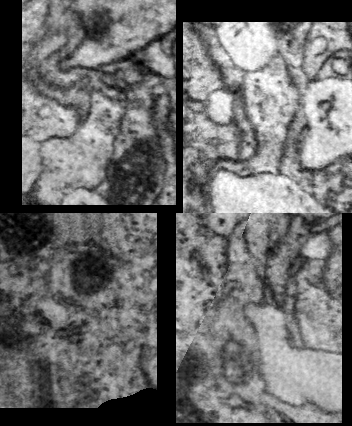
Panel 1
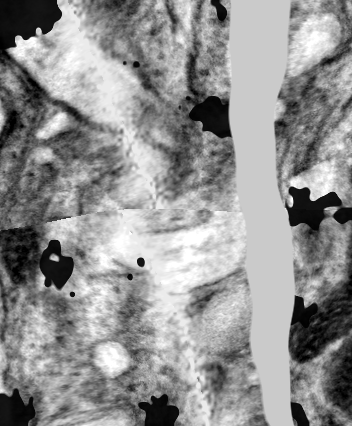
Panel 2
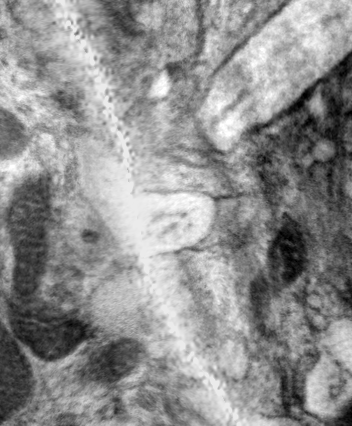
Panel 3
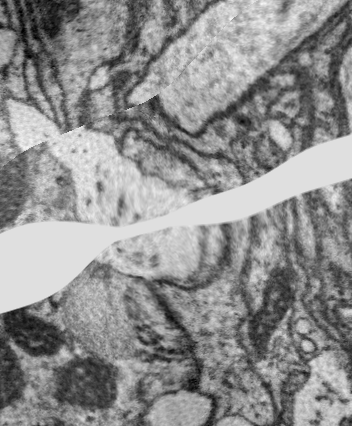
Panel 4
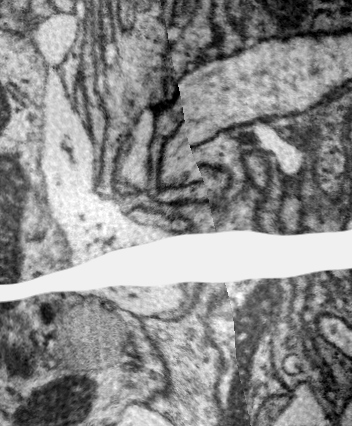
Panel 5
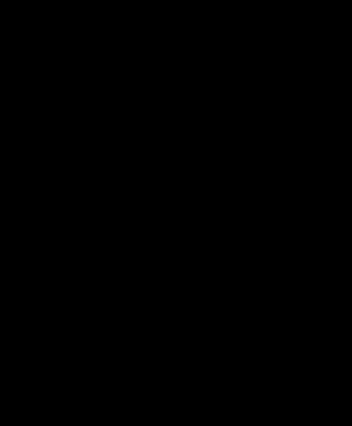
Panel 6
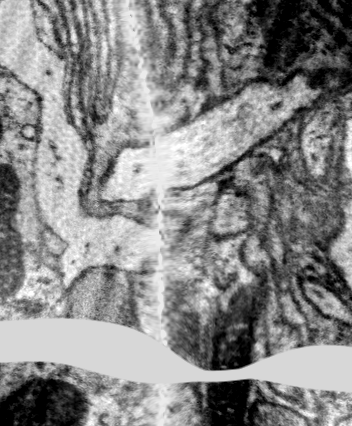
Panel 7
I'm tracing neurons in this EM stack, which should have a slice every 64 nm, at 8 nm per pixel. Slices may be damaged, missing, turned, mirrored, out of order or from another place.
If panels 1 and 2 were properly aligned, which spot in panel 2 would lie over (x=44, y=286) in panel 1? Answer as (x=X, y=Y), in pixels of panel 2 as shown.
(x=248, y=396)

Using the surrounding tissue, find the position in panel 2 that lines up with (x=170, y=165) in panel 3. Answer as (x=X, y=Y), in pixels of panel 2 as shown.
(x=213, y=198)

